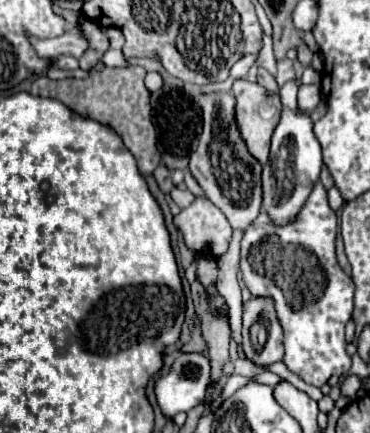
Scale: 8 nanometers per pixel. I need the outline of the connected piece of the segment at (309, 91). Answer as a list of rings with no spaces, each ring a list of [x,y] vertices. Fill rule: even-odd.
[[[301,85],[299,87],[299,109],[303,109],[303,113],[313,113],[313,109],[317,107],[317,103],[321,101],[321,85]]]

